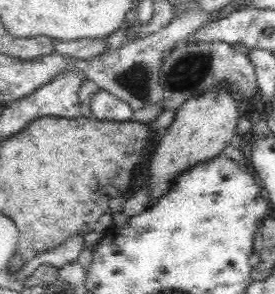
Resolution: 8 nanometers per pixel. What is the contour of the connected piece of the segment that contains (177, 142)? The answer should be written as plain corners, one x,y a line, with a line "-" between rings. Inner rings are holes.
215,84
213,90
189,97
174,111
175,116
161,136
159,146
155,148
155,154
150,161
149,194
152,198
169,192
169,184
177,174
222,154
235,134
236,124
240,118
237,94
226,84
219,84
219,86

